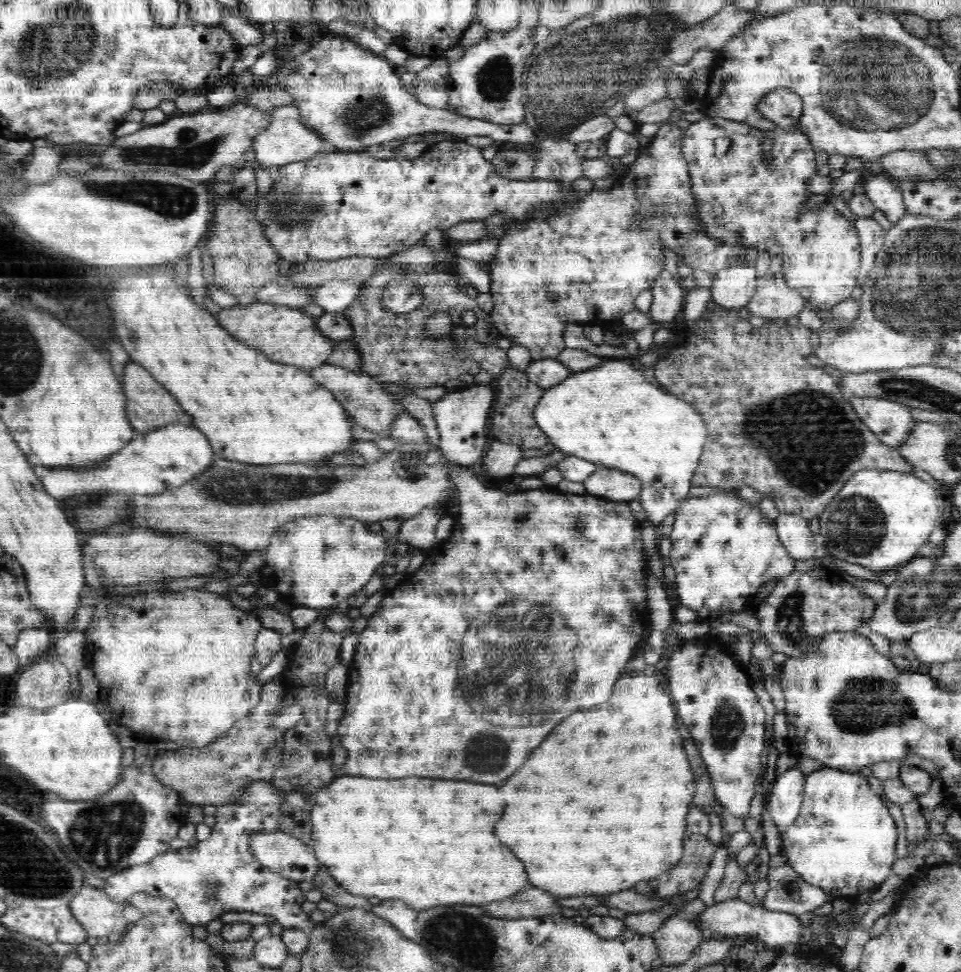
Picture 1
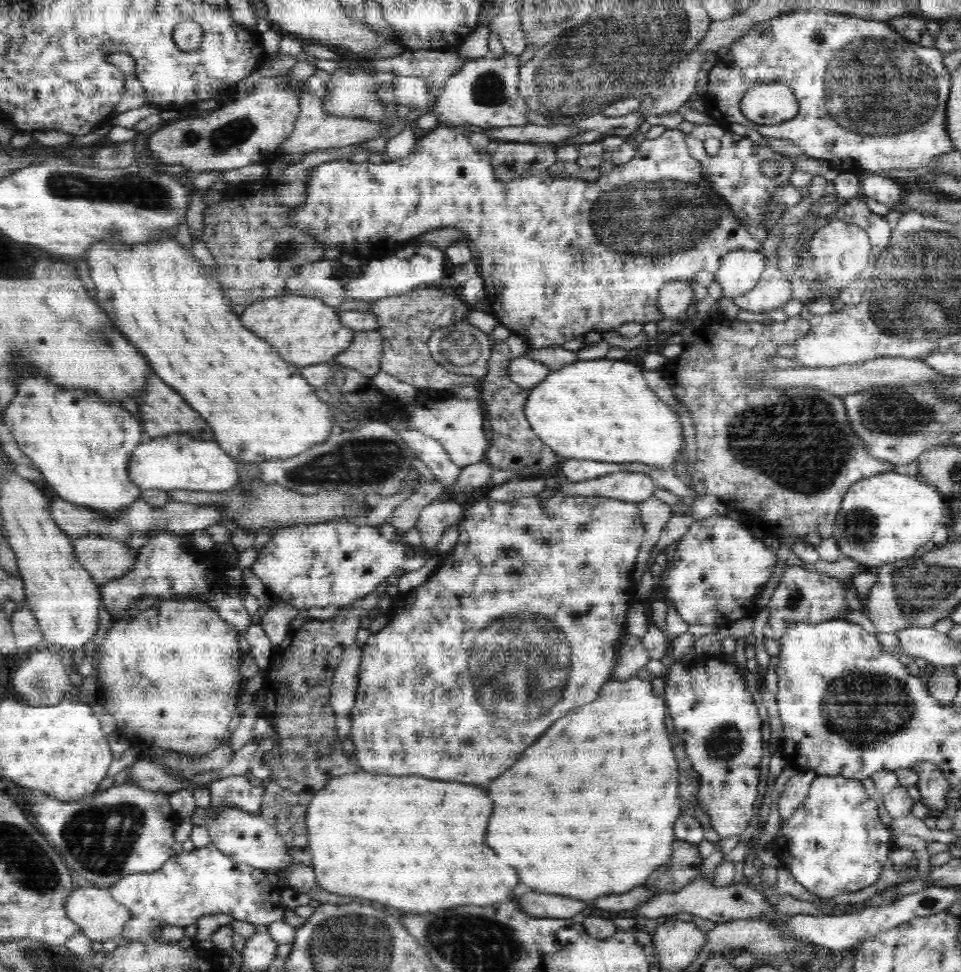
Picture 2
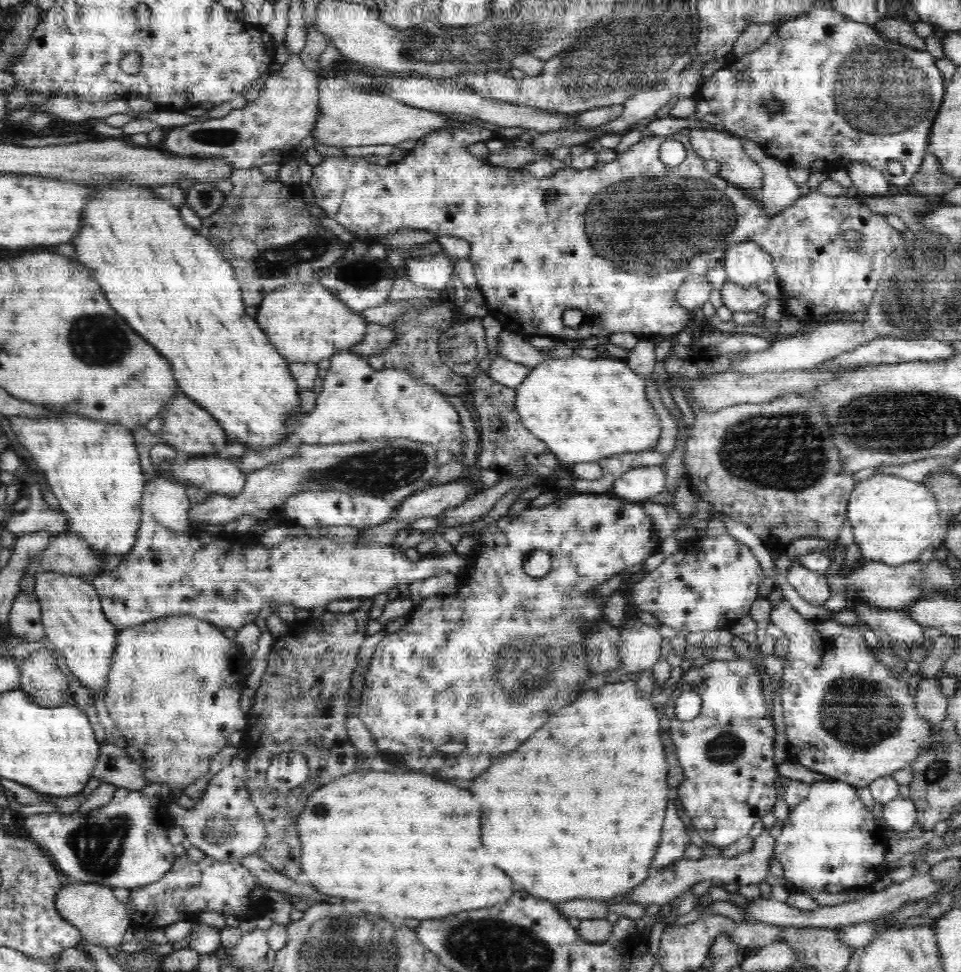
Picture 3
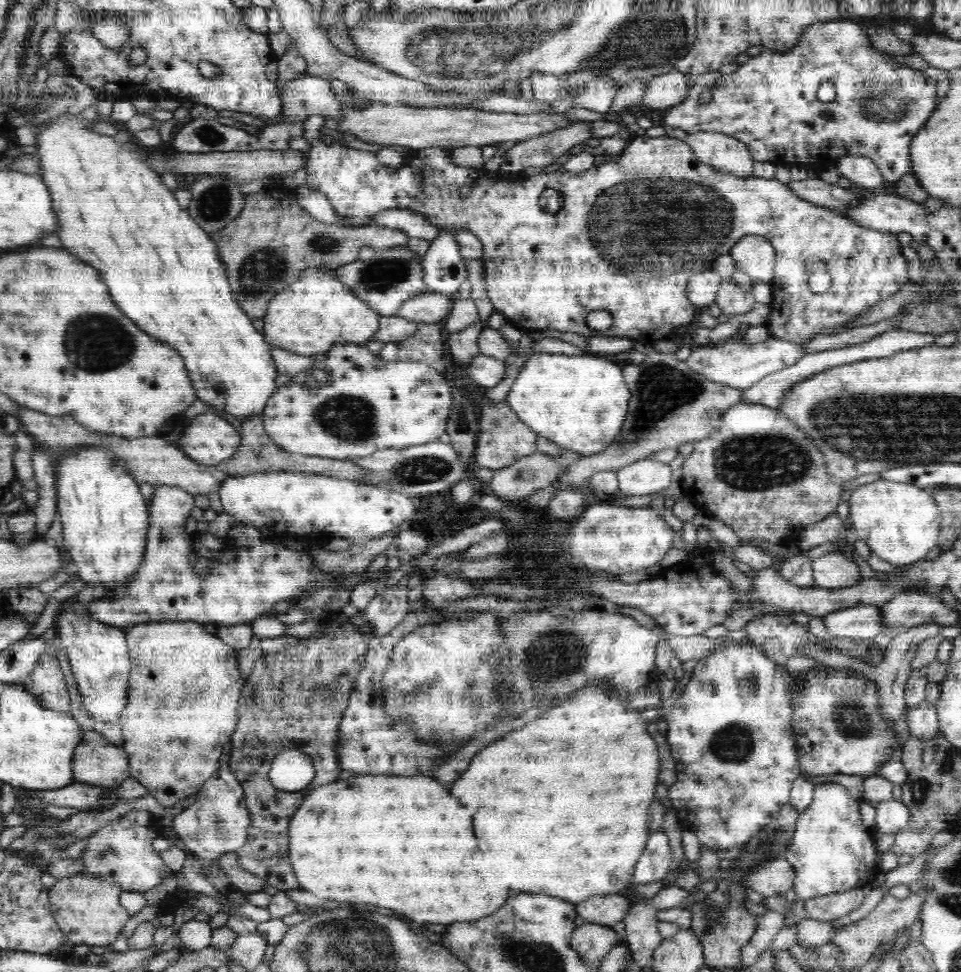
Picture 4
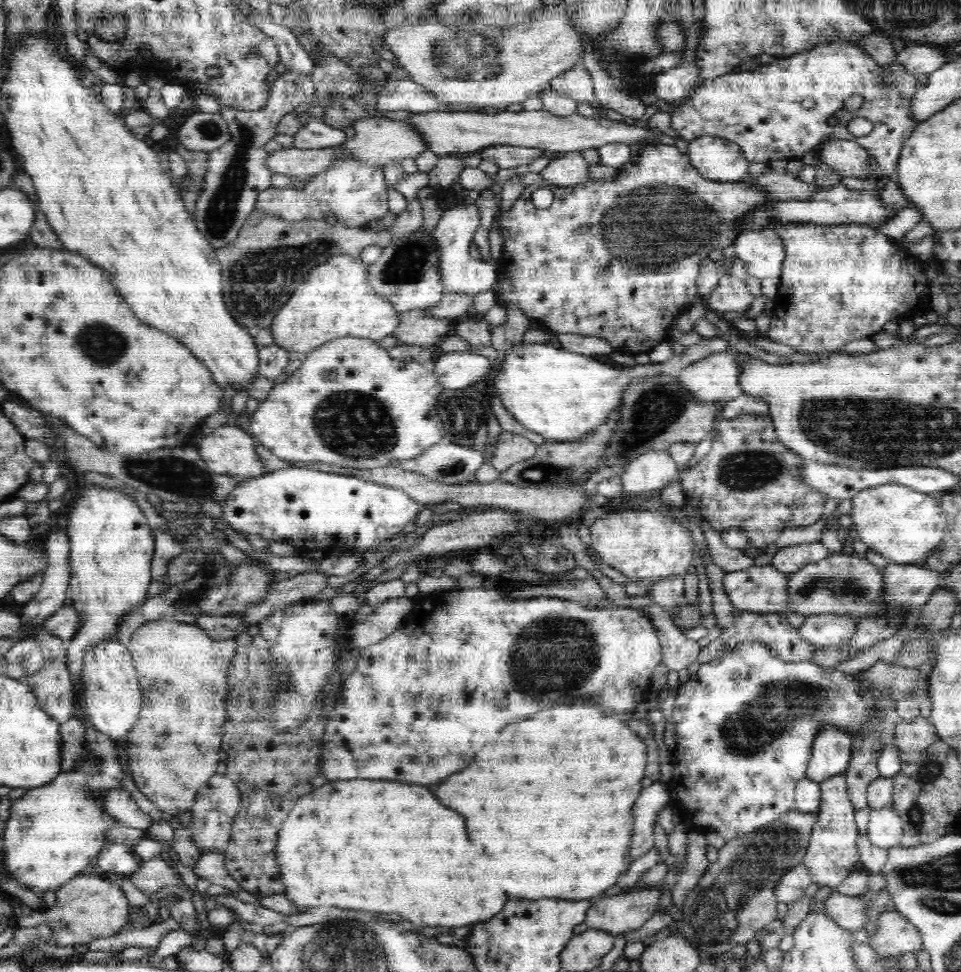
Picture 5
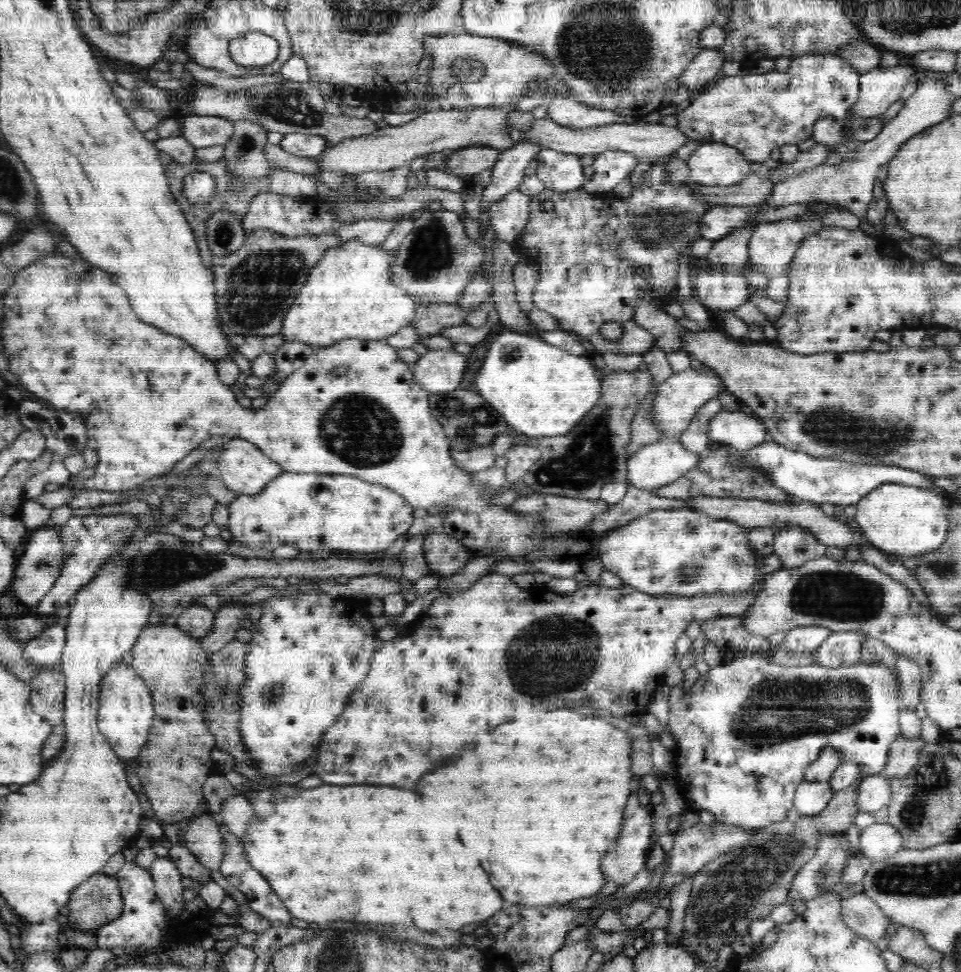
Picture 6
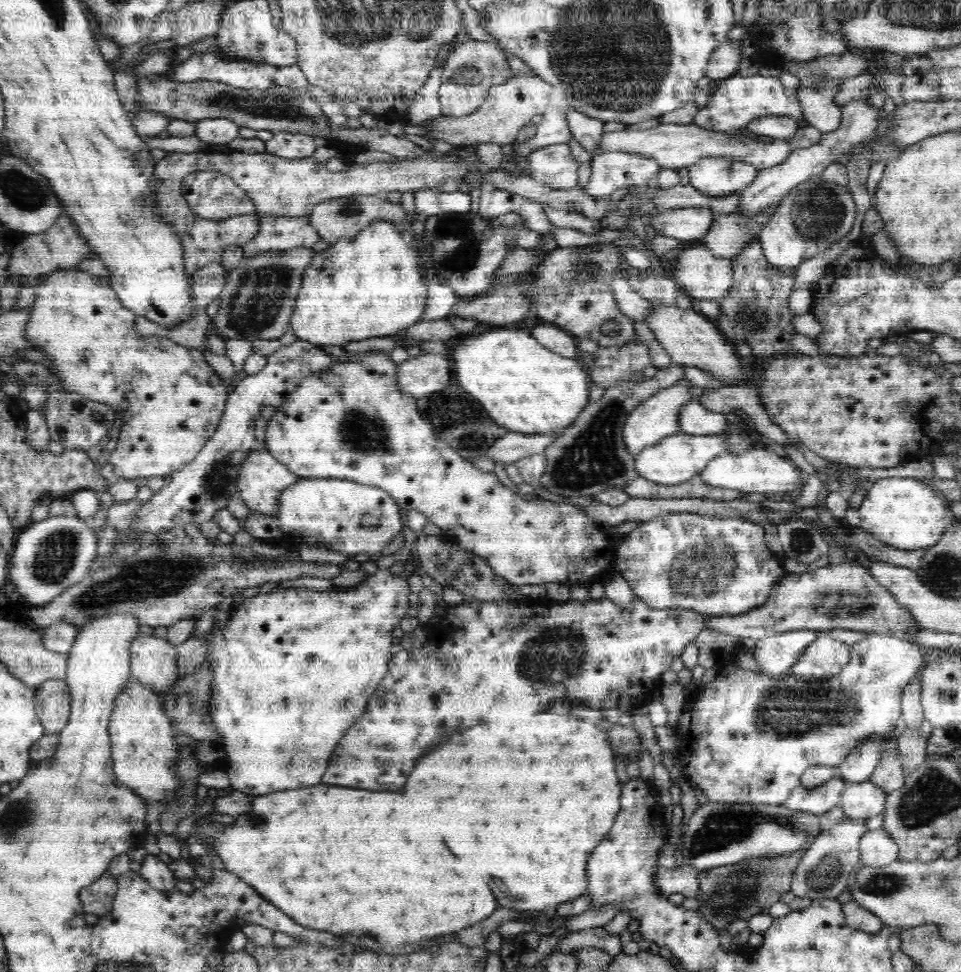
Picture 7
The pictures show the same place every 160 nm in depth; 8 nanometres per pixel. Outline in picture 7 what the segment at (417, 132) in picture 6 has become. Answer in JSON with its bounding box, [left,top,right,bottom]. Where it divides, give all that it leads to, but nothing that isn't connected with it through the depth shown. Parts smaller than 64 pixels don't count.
[423,73,552,148]

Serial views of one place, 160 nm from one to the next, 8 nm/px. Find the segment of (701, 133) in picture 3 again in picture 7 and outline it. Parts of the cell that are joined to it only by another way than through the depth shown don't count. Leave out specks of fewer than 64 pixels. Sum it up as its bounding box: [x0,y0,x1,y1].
[688,157,758,197]

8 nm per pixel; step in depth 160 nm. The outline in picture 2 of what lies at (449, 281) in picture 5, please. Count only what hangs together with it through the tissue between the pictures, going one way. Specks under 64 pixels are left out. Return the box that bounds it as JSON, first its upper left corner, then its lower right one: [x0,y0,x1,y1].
[344,240,444,302]

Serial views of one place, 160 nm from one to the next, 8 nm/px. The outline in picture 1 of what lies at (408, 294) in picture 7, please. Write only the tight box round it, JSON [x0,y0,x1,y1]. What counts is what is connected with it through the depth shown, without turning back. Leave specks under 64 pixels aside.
[216,305,334,371]

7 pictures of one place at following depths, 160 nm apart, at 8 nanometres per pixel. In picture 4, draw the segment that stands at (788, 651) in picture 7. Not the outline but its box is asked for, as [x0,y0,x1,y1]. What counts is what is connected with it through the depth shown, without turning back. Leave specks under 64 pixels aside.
[823,605,885,640]

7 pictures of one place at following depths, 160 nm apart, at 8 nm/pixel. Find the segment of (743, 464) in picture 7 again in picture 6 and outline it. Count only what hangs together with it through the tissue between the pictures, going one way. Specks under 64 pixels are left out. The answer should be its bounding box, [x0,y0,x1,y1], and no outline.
[735,440,935,508]

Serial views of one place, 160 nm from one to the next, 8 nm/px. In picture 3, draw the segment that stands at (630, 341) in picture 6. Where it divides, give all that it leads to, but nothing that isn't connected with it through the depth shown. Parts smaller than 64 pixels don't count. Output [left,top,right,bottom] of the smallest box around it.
[309,123,902,343]

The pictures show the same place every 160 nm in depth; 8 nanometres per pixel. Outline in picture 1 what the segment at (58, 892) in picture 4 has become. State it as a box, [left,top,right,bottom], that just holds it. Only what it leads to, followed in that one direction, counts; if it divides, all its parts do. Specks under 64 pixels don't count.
[71,882,130,936]

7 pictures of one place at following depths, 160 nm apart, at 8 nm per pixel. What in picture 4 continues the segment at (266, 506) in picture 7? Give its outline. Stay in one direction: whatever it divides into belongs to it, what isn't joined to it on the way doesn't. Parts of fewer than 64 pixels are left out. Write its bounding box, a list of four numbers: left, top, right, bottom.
[180,414,242,466]

